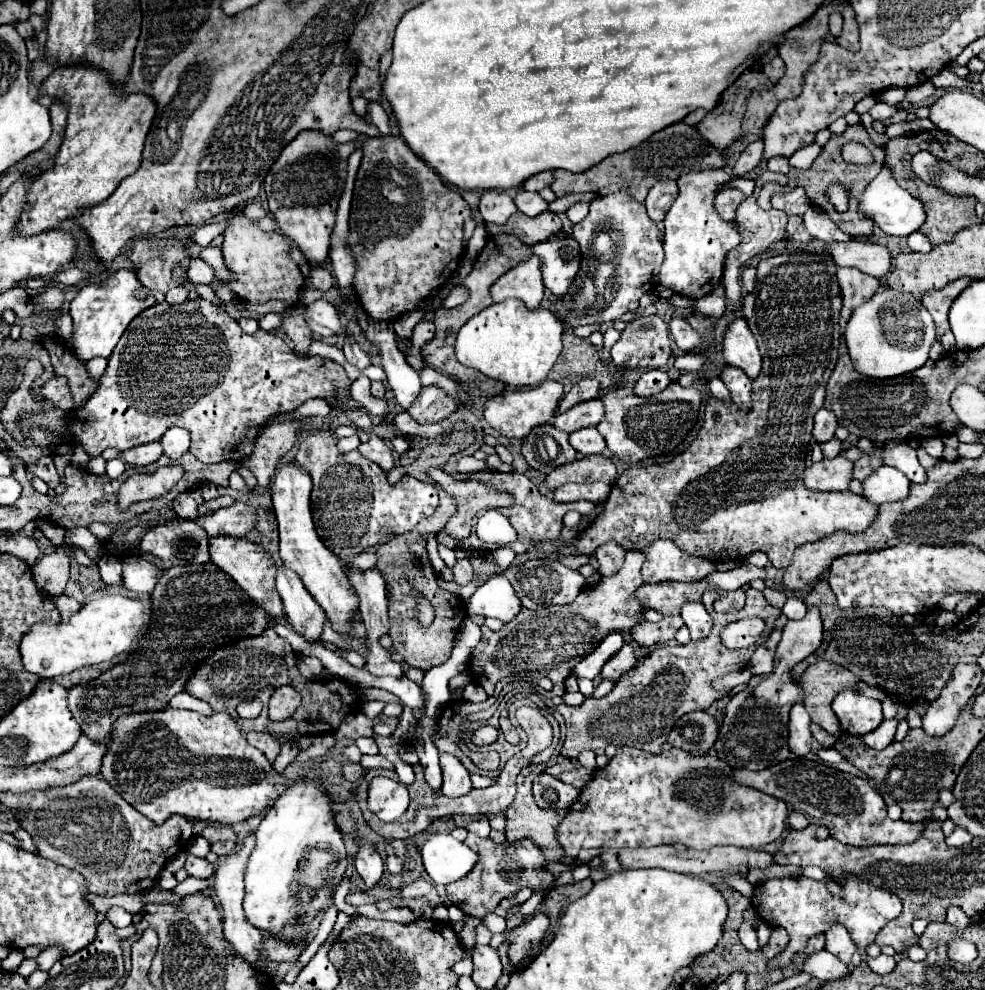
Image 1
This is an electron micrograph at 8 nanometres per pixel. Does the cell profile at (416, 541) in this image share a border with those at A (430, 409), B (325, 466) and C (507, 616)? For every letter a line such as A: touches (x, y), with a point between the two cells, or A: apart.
A: apart
B: touches (413, 528)
C: touches (466, 609)

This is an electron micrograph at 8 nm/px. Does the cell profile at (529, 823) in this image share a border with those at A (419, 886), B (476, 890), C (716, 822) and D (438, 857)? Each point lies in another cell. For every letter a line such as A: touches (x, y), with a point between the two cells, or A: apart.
A: apart
B: touches (531, 841)
C: touches (557, 838)
D: apart

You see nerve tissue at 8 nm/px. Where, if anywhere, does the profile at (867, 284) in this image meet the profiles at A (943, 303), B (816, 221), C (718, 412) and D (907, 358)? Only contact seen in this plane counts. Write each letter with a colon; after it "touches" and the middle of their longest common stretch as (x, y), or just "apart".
A: apart
B: apart
C: touches (842, 300)
D: touches (856, 307)

